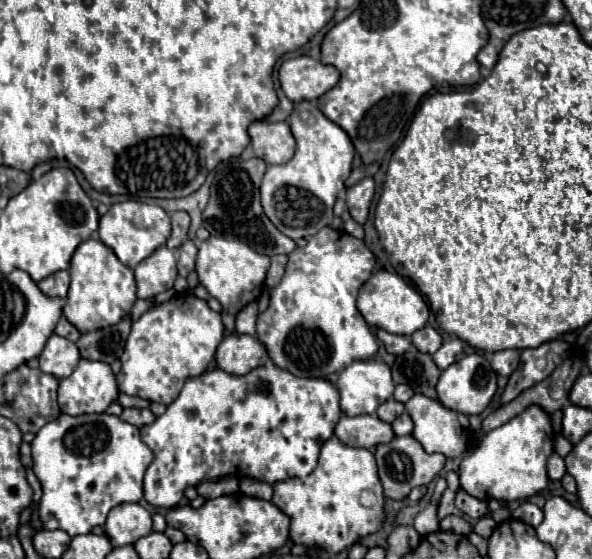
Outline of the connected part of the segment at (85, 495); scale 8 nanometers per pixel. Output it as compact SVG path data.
M61 414L57 420L53 422L47 422L33 438L31 442L31 452L33 452L33 472L35 476L39 478L41 486L43 486L43 496L39 500L39 520L41 520L41 526L45 530L65 530L67 534L71 536L79 536L79 534L89 534L95 526L103 526L105 524L105 518L107 518L107 512L123 502L139 502L143 498L143 476L145 476L145 470L147 466L153 462L153 450L141 442L139 438L139 428L123 422L119 416L113 416L113 414L81 414L81 416L69 416L69 414Z

